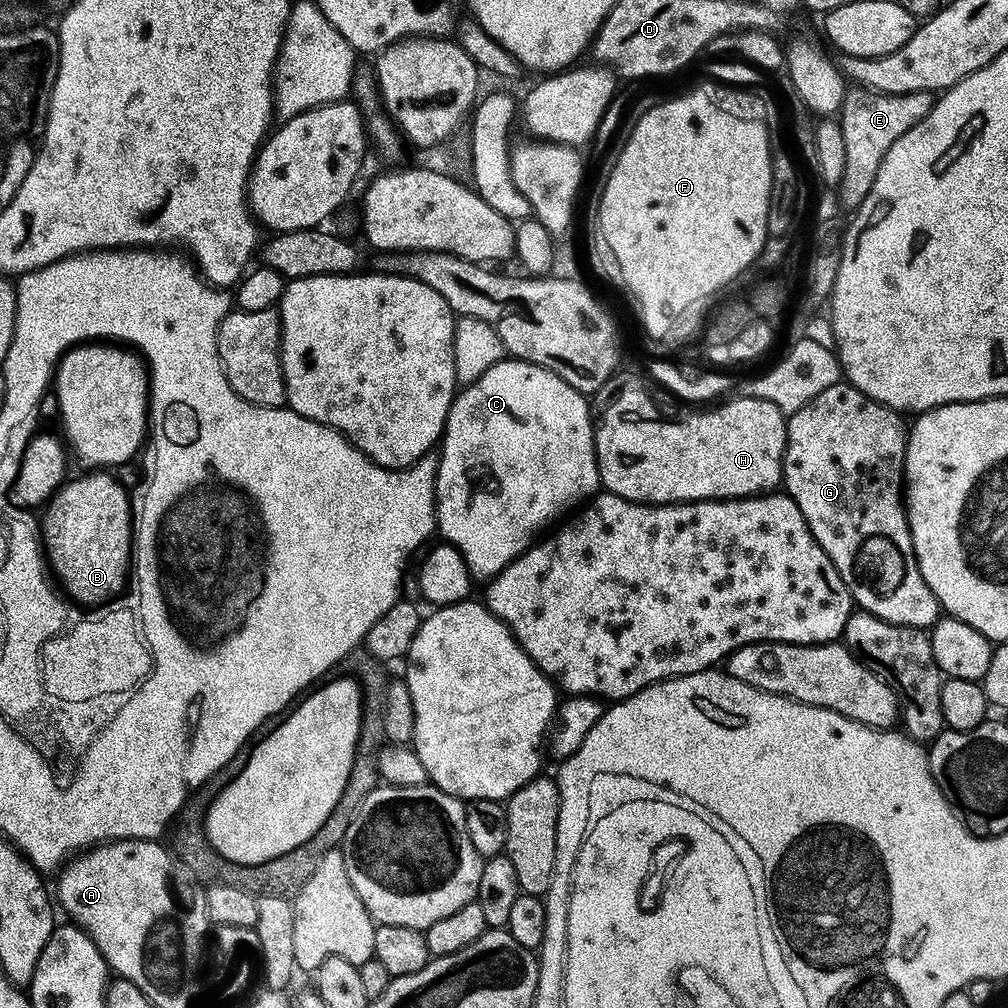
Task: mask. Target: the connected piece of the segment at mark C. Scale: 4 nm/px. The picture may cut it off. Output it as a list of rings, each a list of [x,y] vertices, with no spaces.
[[[505,358],[498,361],[482,378],[474,383],[461,387],[457,391],[448,411],[448,420],[444,423],[444,435],[438,448],[438,463],[436,465],[436,527],[439,535],[447,543],[453,544],[468,563],[468,573],[477,581],[487,582],[497,576],[512,560],[517,560],[527,548],[532,547],[534,541],[545,531],[551,520],[559,521],[565,514],[571,513],[576,503],[587,501],[597,495],[601,487],[600,471],[596,465],[596,438],[594,435],[594,416],[588,413],[588,404],[585,393],[574,390],[558,374],[546,370],[537,364],[525,360]]]

